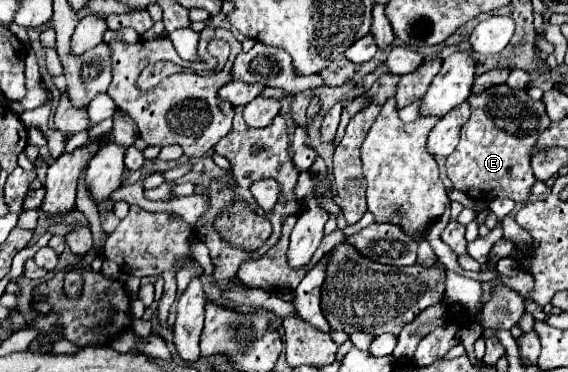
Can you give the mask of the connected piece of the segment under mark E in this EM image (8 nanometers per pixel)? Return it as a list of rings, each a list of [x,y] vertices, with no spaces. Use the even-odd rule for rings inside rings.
[[[505,83],[493,85],[481,93],[471,93],[469,103],[471,117],[461,129],[457,149],[445,163],[453,189],[483,203],[497,197],[509,197],[515,203],[529,201],[531,187],[537,181],[531,169],[531,151],[539,135],[549,127],[543,103],[533,101],[525,89],[515,91]]]

